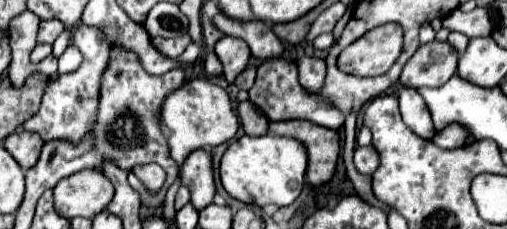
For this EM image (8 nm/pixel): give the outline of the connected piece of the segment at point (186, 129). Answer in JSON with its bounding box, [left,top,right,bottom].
[161,78,239,168]

